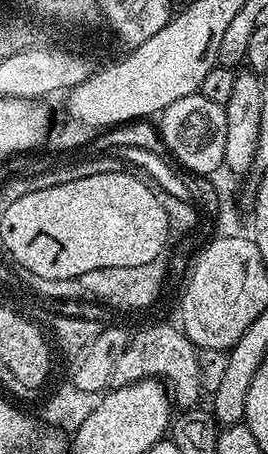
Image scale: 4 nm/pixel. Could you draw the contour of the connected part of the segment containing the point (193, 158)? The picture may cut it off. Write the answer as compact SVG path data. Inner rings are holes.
M201 91L184 95L184 99L176 99L176 103L169 105L160 115L160 132L173 160L182 169L184 167L190 173L214 175L217 169L223 168L224 134L228 132L226 111L223 106L204 99Z

